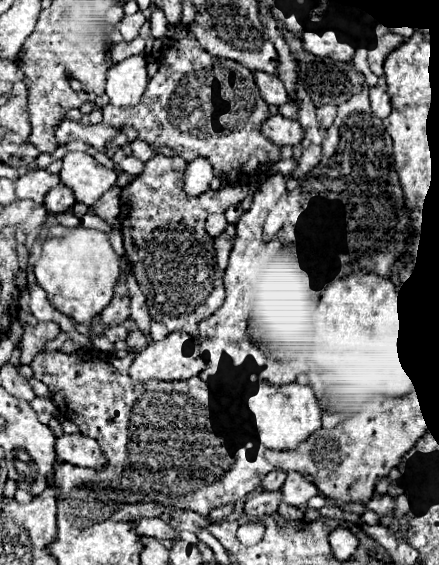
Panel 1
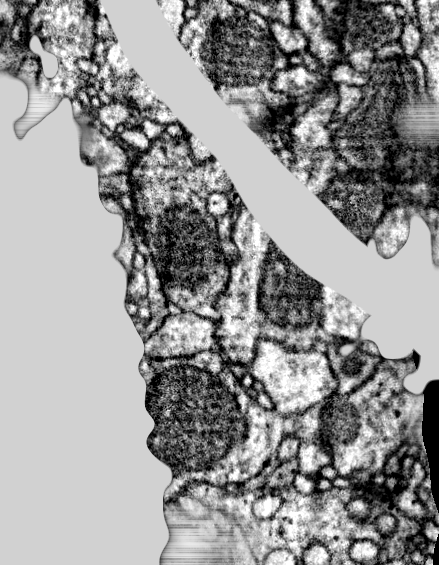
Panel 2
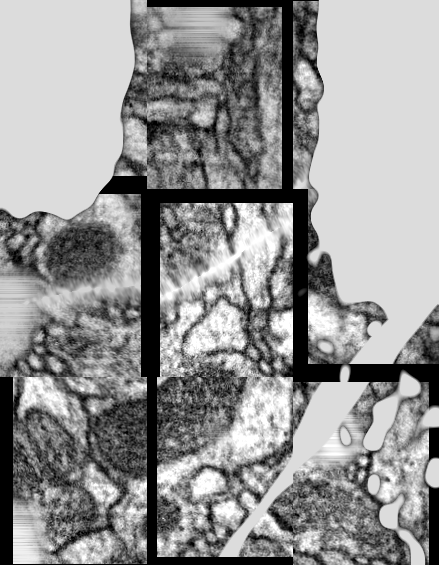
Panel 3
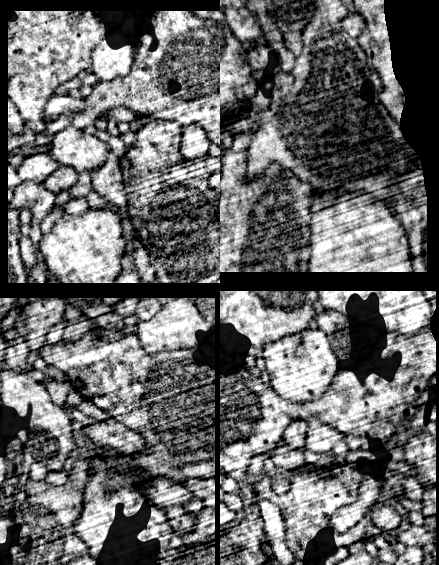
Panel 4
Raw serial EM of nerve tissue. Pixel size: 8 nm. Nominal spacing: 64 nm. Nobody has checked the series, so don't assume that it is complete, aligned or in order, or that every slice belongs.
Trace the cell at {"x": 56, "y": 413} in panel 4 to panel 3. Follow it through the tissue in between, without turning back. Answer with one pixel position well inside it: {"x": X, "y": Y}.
{"x": 52, "y": 432}

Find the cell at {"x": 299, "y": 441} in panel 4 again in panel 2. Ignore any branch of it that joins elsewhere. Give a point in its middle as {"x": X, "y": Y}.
{"x": 289, "y": 448}

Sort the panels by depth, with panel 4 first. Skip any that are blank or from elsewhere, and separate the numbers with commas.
4, 1, 2, 3

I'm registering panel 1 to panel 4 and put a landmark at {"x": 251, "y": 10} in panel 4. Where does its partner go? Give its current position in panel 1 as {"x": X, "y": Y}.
{"x": 285, "y": 78}

